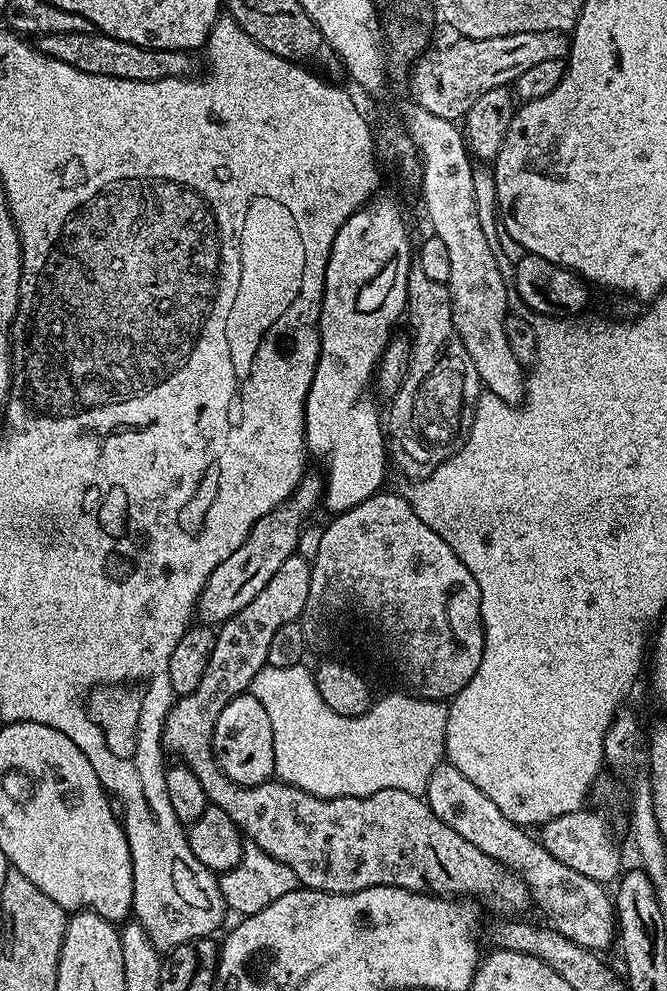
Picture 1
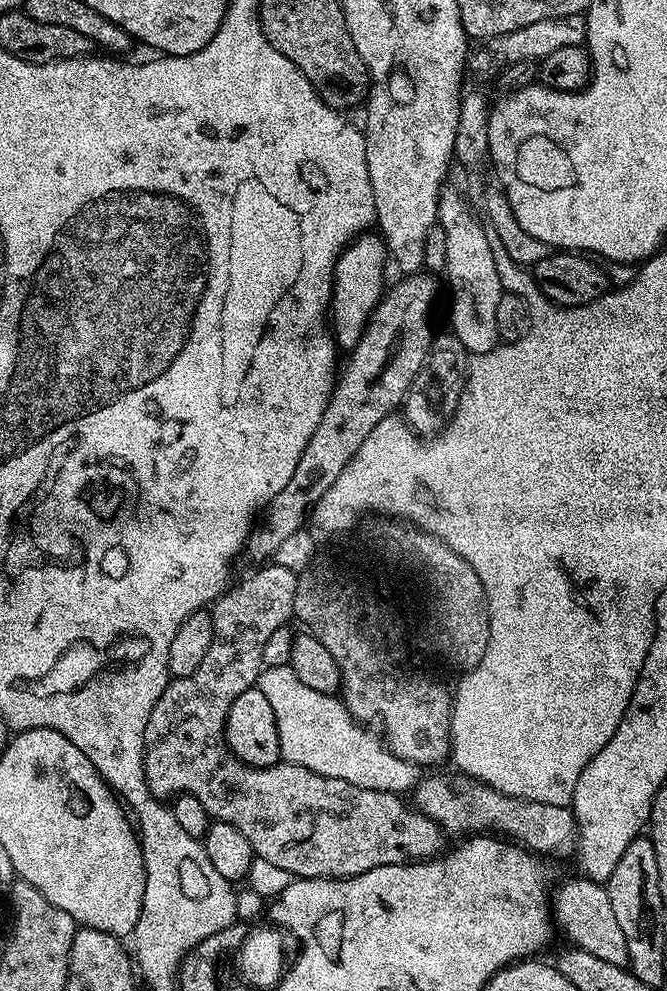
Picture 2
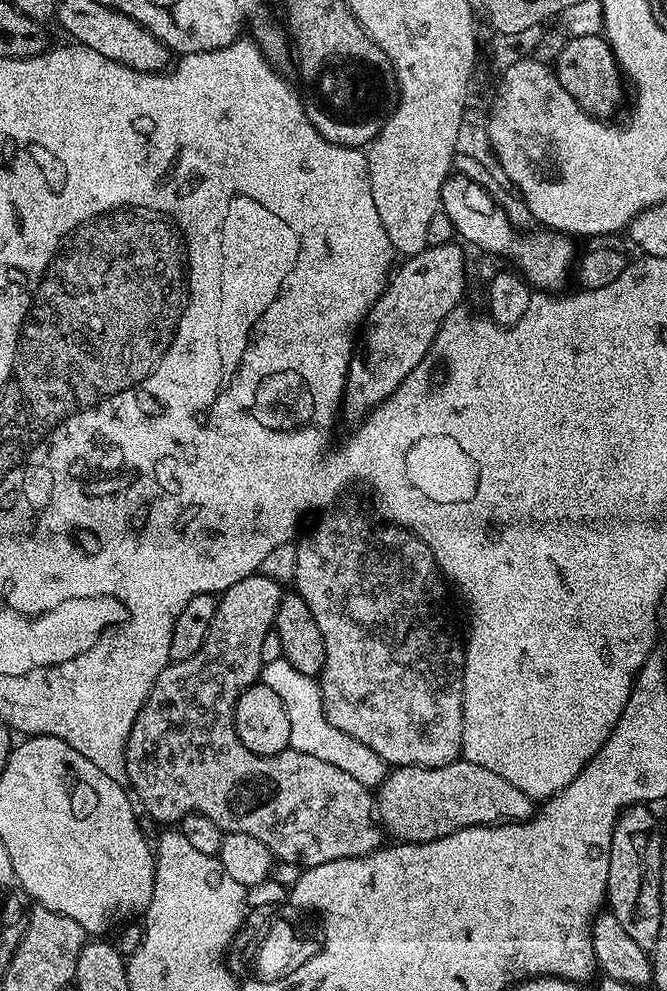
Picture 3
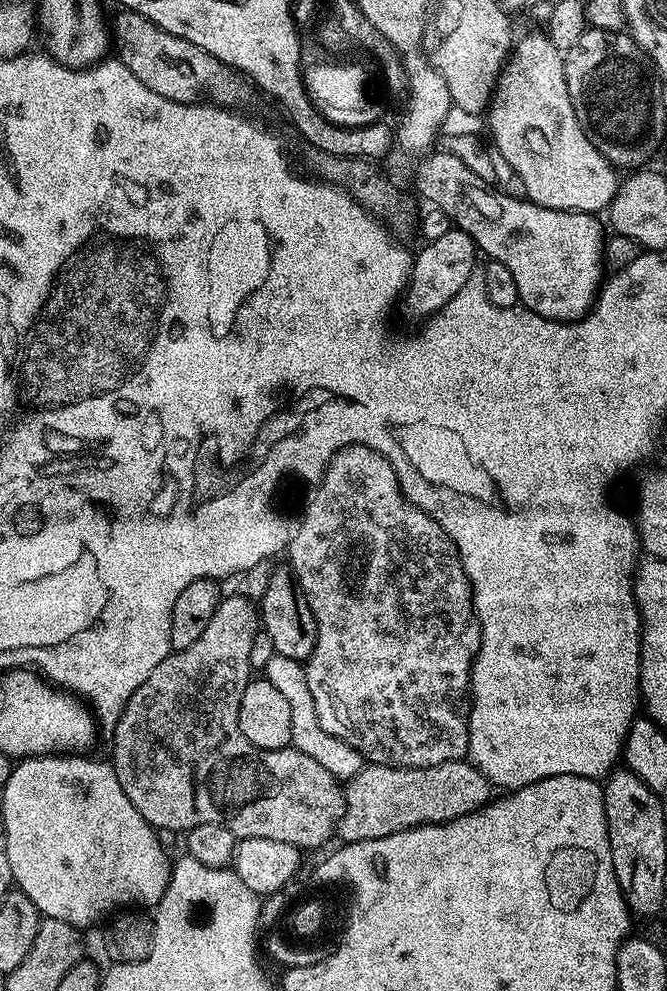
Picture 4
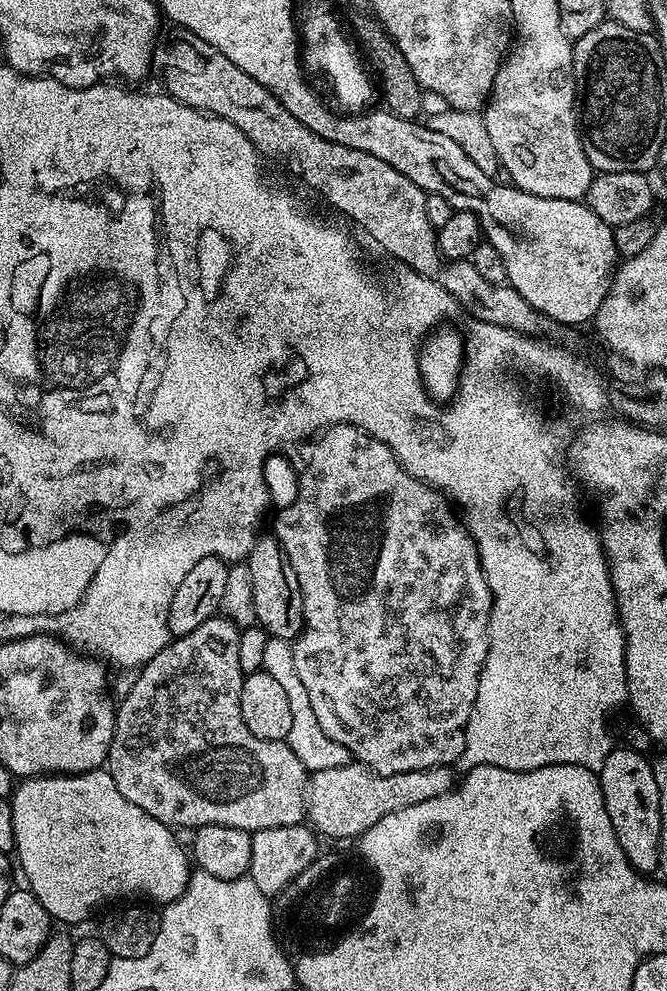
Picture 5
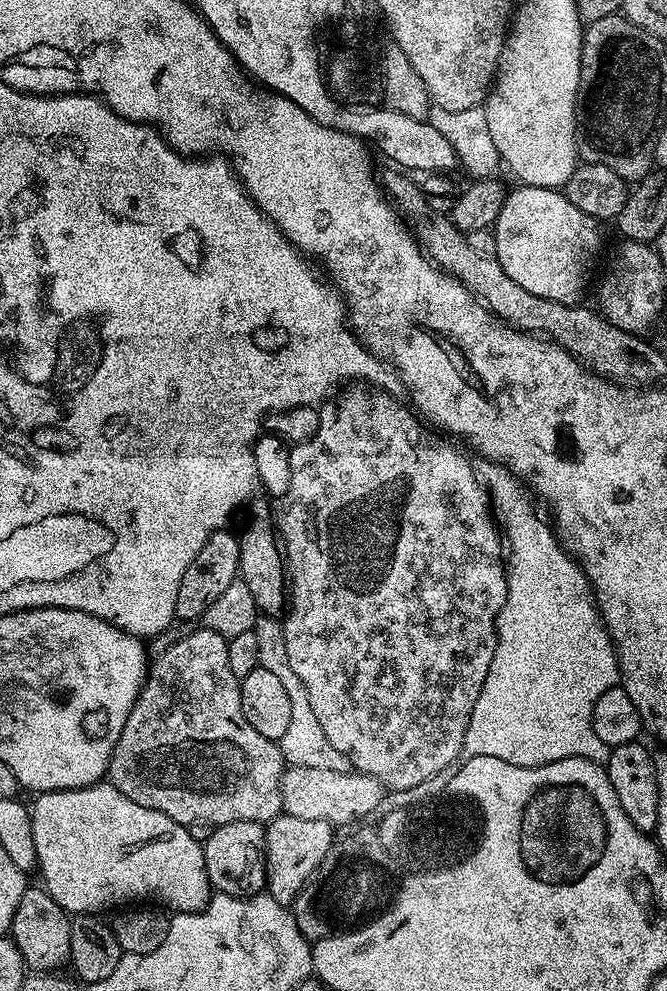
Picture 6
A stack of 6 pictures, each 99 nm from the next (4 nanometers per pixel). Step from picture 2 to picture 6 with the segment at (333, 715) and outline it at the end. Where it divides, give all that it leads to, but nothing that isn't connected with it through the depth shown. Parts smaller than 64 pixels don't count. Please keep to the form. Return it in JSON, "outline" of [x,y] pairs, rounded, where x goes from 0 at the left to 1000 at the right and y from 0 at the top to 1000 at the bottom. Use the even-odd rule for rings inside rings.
{"outline":[[[396,638],[396,642],[387,644],[387,664],[390,673],[405,676],[423,687],[423,693],[435,704],[435,730],[429,741],[423,741],[418,747],[420,760],[426,762],[433,772],[472,773],[477,777],[507,777],[508,779],[523,778],[525,772],[519,761],[507,761],[501,753],[495,753],[495,745],[483,737],[477,725],[471,721],[471,715],[465,712],[465,703],[459,701],[459,692],[447,685],[447,680],[435,676],[435,664],[429,664],[429,644],[420,646],[426,638]]]}

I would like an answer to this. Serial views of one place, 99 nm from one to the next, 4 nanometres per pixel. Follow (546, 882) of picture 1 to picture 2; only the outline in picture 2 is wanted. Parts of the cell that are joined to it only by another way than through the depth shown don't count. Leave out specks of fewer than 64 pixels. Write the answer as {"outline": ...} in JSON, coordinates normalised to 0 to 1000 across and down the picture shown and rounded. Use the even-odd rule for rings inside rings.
{"outline":[[[868,887],[849,889],[826,905],[825,915],[838,939],[841,936],[858,948],[853,950],[879,959],[879,963],[892,963],[903,971],[915,971],[915,975],[937,976],[942,971],[939,947],[921,922],[921,914],[915,914],[910,895],[892,888]]]}

